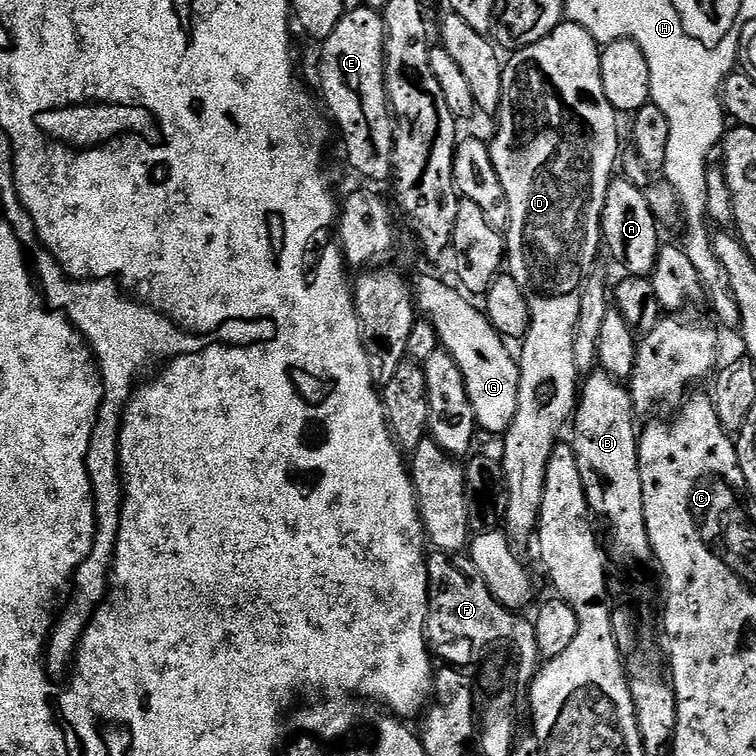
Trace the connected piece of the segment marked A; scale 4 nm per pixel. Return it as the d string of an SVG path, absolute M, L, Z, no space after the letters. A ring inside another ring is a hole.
M613 179L606 194L606 206L602 214L602 240L608 248L624 263L624 272L630 276L651 277L662 247L661 229L656 215L650 210L644 188L632 180Z

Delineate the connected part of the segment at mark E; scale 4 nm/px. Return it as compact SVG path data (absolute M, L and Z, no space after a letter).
M361 6L345 11L338 30L323 41L320 52L320 88L344 131L348 160L368 180L393 175L392 153L396 150L394 113L388 99L384 71L384 17L377 9Z

